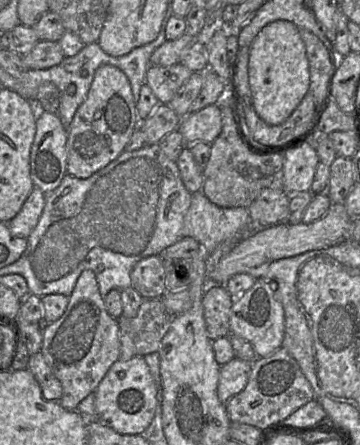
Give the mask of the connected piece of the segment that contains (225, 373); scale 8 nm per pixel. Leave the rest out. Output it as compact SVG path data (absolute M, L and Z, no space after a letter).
M237 357L220 366L217 395L223 404L245 388L251 368L252 362Z

